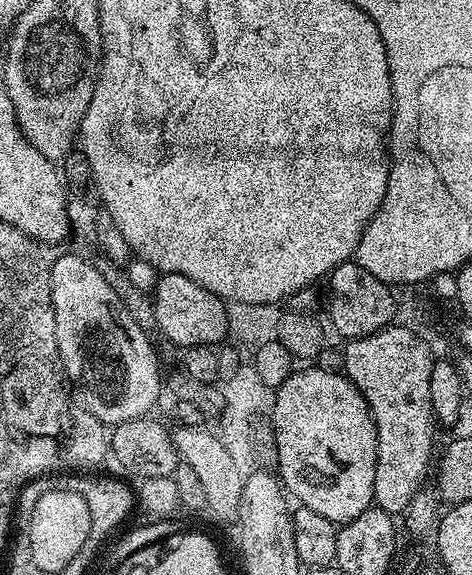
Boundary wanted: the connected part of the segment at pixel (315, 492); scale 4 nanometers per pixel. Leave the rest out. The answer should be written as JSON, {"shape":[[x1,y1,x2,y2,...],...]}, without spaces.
{"shape":[[315,366,293,371,280,388,270,406,270,427,277,448,278,480,287,495,297,505,304,505,317,513,324,513,332,525,349,524,358,514,373,507,374,470,376,469,376,423,368,409,366,398,351,380,340,372,327,372]]}

